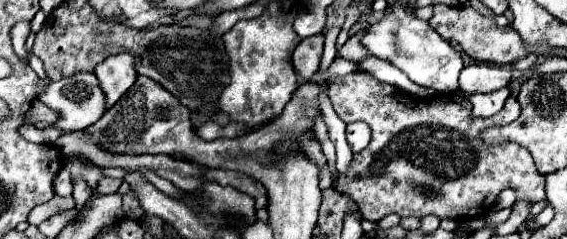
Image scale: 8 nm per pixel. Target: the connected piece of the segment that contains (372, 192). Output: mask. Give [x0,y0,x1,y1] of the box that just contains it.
[328,72,544,220]

